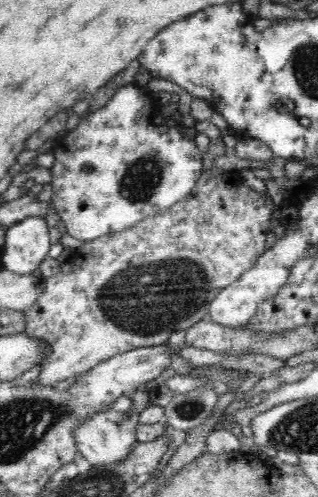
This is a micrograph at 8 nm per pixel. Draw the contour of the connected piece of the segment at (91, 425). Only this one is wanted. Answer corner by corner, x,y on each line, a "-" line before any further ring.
144,389
136,391
132,398
132,410
130,412
118,412
113,409
99,411
89,415
86,421
73,429
73,436
80,451
92,467
106,467
125,460
129,456
133,445
136,443
136,425
142,410
151,405
148,392

